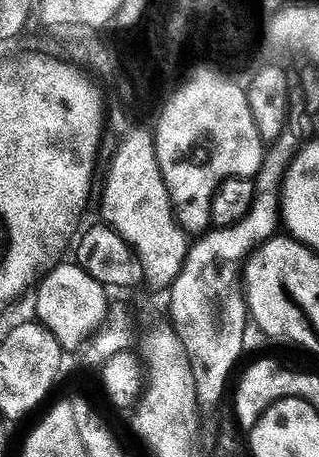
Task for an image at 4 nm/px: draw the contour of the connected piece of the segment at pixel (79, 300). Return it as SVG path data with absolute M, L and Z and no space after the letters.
M64 261L54 271L50 271L34 292L38 322L57 337L57 341L67 353L75 350L78 352L104 329L109 308L108 288L93 281L93 277L89 277L87 271L82 271L78 265L70 262Z

